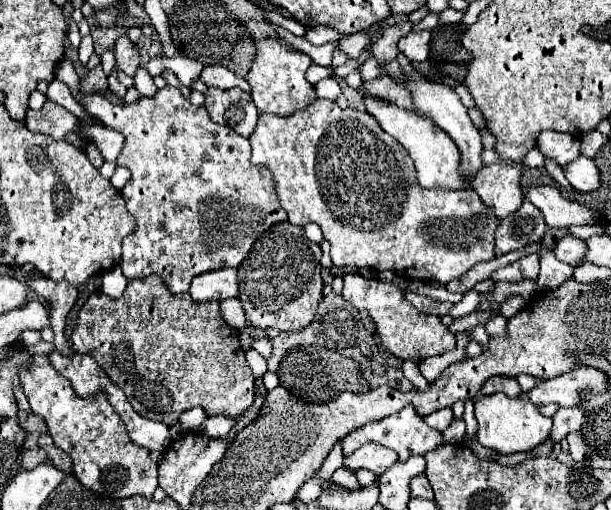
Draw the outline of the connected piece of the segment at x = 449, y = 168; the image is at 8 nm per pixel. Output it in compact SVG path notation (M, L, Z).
M362 95L362 101L366 105L366 111L378 121L378 125L392 135L414 161L416 177L420 187L444 187L444 189L464 189L464 181L460 179L458 165L460 165L460 153L456 143L440 129L432 119L426 119L418 115L416 111L406 111L396 107L394 103L388 103L384 99L376 99L372 95Z

